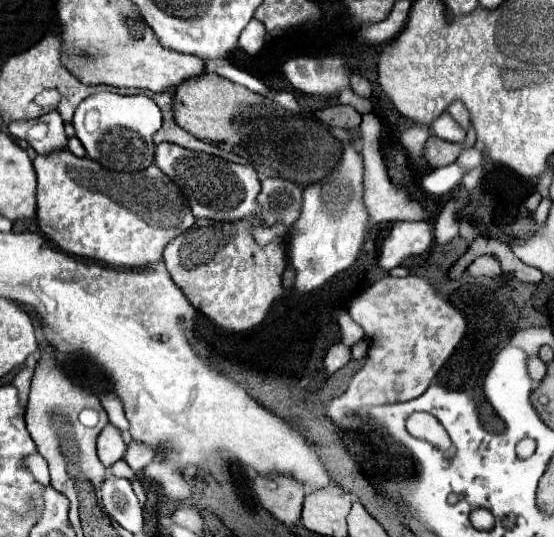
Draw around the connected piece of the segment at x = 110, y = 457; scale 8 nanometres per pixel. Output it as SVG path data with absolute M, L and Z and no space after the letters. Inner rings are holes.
M106 424L104 430L98 436L98 458L100 462L110 468L114 462L118 462L126 452L126 444L122 440L122 434L116 426Z

